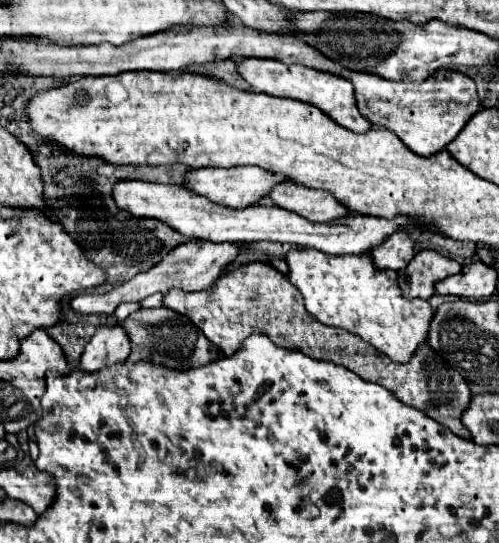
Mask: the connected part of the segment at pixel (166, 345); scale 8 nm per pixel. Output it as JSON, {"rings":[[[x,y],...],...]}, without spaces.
{"rings":[[[141,308],[129,314],[127,320],[121,322],[121,326],[127,330],[131,340],[131,356],[127,358],[129,362],[147,360],[181,370],[213,362],[221,354],[221,350],[211,340],[207,340],[205,334],[187,316],[181,316],[167,308],[151,308],[151,310]]]}

